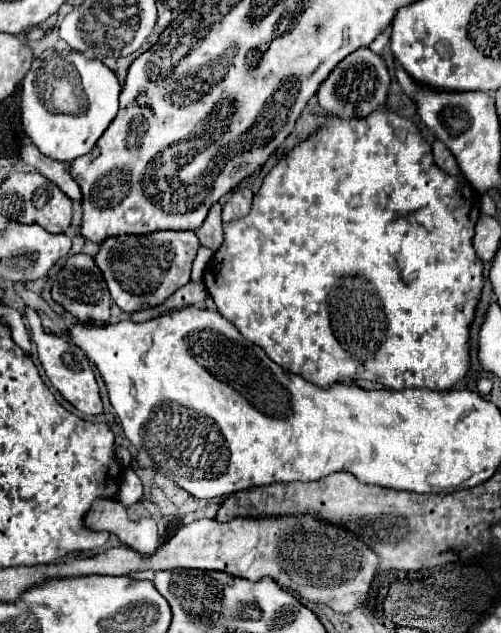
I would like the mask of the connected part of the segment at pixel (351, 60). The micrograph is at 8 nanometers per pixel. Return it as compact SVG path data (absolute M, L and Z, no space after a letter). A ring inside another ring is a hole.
M359 48L357 52L349 54L345 60L341 60L335 70L329 74L329 78L319 86L317 98L321 108L339 118L353 118L353 116L367 116L377 106L383 106L387 102L387 90L389 90L391 78L387 72L387 66L381 56L373 54L369 48Z

